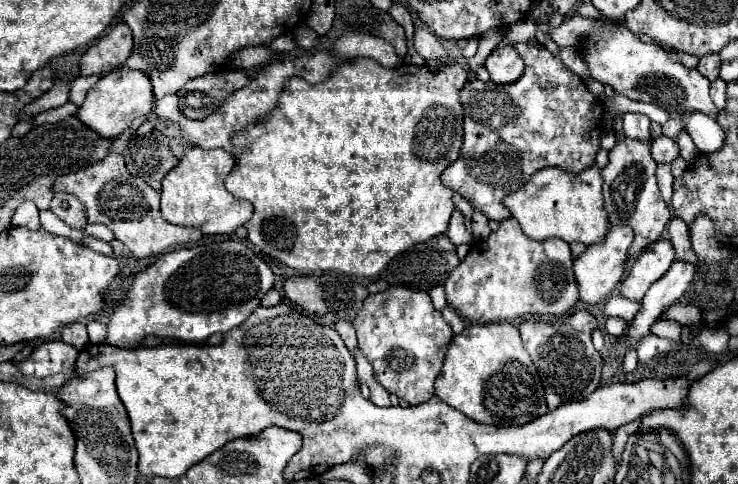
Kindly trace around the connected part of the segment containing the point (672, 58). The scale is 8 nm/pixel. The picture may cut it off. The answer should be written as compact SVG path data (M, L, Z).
M618 23L614 29L600 29L592 33L580 43L580 47L582 57L590 67L590 75L596 81L610 85L614 91L626 95L632 101L652 103L670 113L670 119L662 125L662 133L666 137L676 139L680 131L684 131L682 117L692 111L700 111L712 119L718 117L718 109L708 93L708 77L704 77L698 69L684 67L674 53L666 53L658 45L642 43L638 35L626 29L622 23Z

